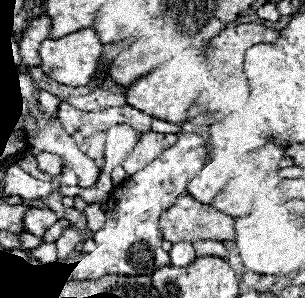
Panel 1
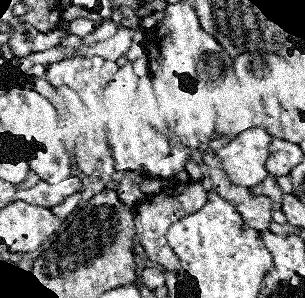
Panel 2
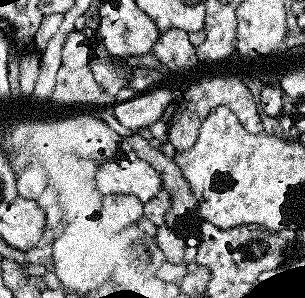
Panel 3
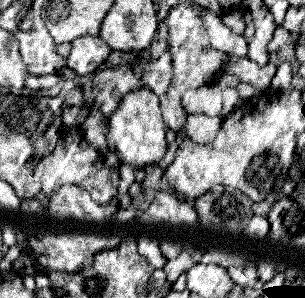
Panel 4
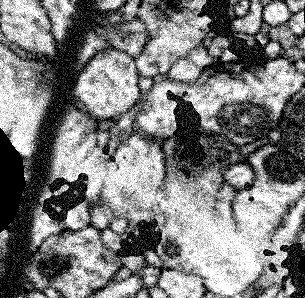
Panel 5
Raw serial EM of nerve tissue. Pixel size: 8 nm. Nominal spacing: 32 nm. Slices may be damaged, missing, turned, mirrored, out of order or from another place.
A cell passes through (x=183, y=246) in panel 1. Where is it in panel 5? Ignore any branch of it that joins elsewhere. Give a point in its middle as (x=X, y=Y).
(x=241, y=175)

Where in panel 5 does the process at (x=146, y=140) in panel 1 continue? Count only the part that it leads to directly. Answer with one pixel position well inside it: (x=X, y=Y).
(x=189, y=74)

